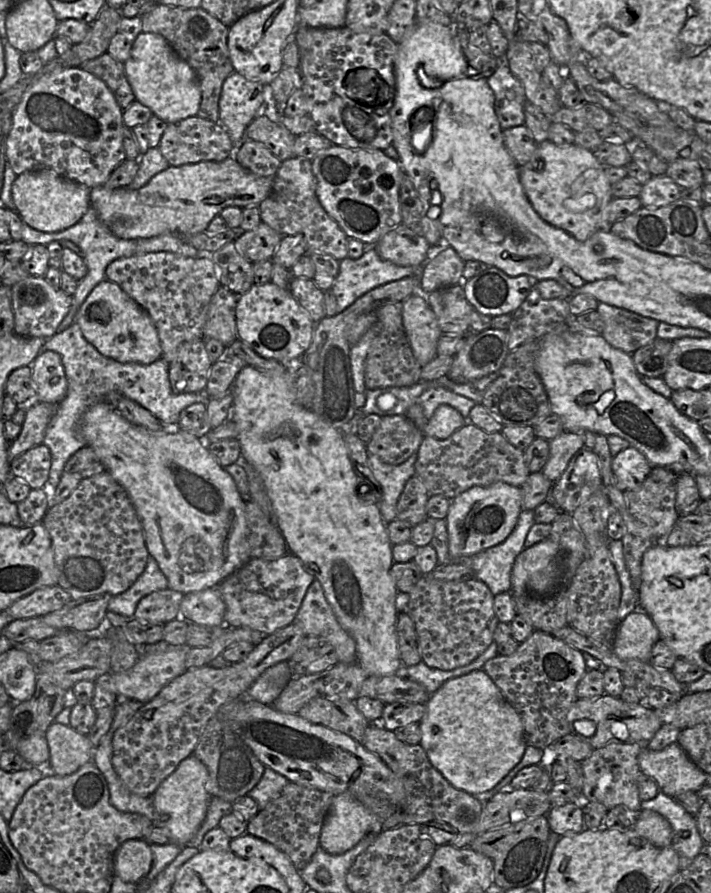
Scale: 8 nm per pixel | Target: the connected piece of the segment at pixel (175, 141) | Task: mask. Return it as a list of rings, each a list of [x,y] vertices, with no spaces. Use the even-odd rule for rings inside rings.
[[[197,115],[168,124],[157,148],[171,166],[201,161],[221,162],[234,153],[234,144],[220,122],[212,122]]]

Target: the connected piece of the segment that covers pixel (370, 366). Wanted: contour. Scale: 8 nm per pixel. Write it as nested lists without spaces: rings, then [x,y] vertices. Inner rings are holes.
[[[403,302],[386,304],[376,311],[381,331],[372,341],[365,360],[365,387],[376,390],[389,387],[410,387],[421,380],[421,366],[416,361],[403,326]]]

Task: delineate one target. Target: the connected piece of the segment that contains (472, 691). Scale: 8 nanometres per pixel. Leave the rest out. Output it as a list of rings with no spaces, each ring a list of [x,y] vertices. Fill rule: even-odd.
[[[474,670],[468,674],[449,679],[427,701],[426,712],[419,722],[422,732],[421,746],[424,748],[432,765],[457,789],[463,790],[471,795],[478,795],[494,788],[522,759],[527,742],[525,740],[522,719],[515,708],[504,697],[501,690],[492,678],[483,670]]]

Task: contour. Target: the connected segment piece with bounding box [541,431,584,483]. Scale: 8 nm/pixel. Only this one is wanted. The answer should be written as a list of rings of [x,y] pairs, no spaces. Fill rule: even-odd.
[[[564,431],[549,441],[549,459],[541,471],[555,483],[566,470],[571,458],[584,447],[584,437],[580,433]]]

